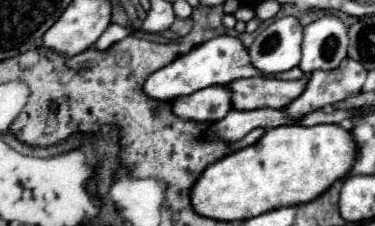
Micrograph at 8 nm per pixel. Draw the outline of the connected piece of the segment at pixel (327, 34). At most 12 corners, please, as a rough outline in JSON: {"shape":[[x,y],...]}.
{"shape":[[323,16],[303,30],[305,74],[335,70],[347,56],[347,26]]}

